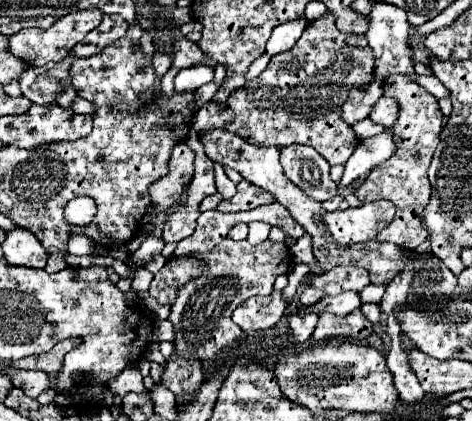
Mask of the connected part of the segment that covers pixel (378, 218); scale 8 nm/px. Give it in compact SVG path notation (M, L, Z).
M375 200L359 208L347 208L343 212L325 212L321 224L331 232L335 242L349 246L369 242L381 232L395 216L395 206L389 200Z

